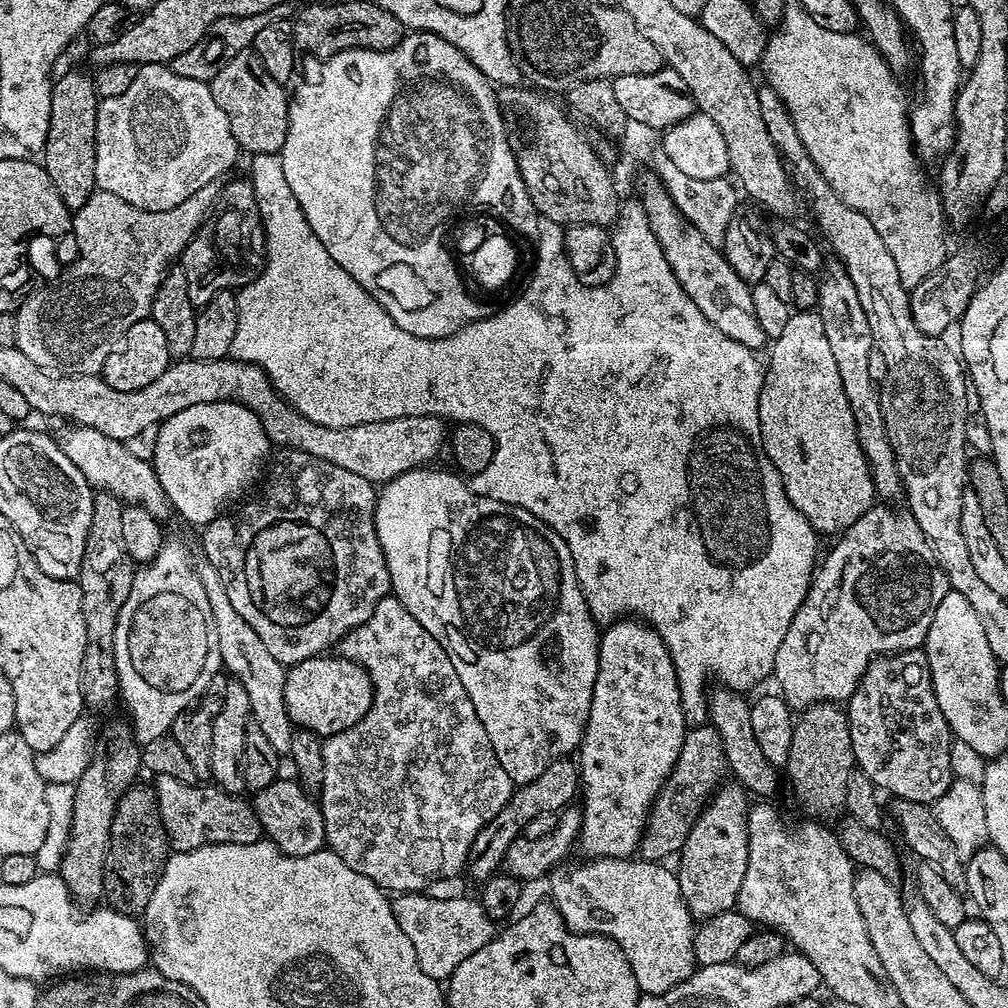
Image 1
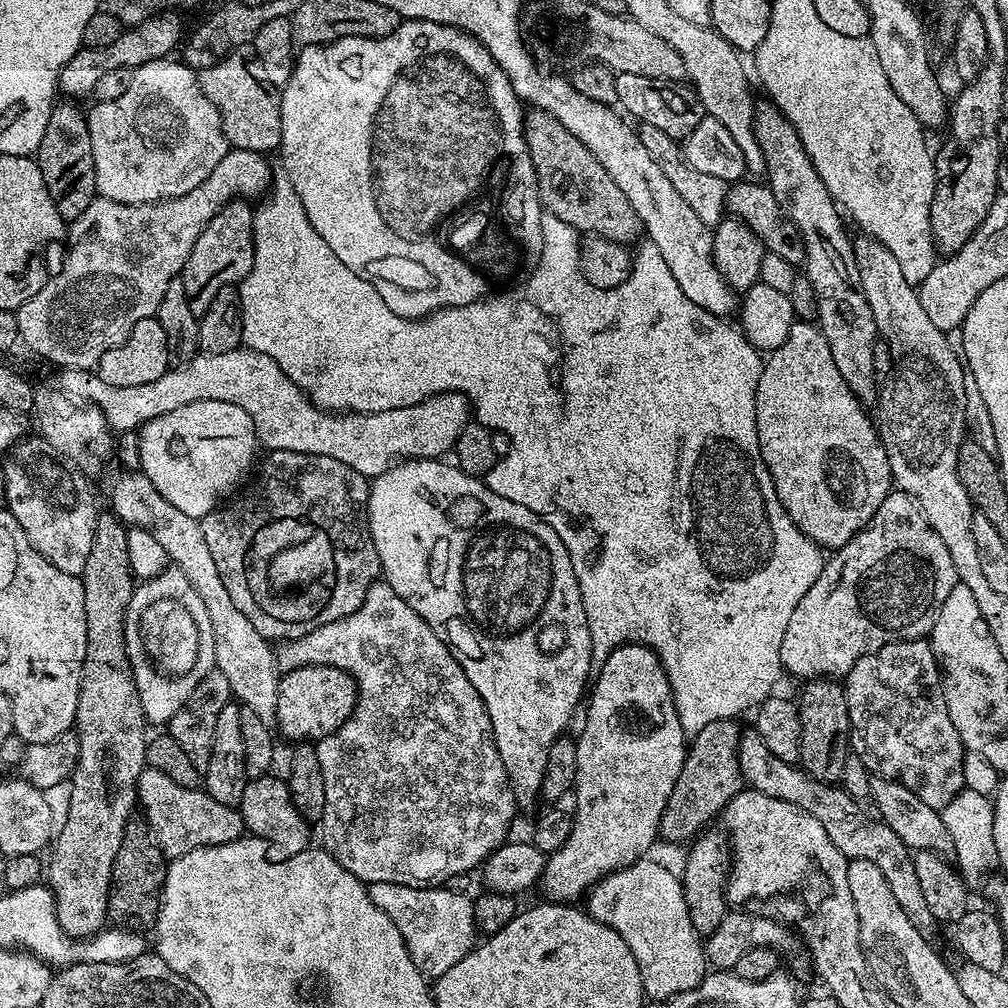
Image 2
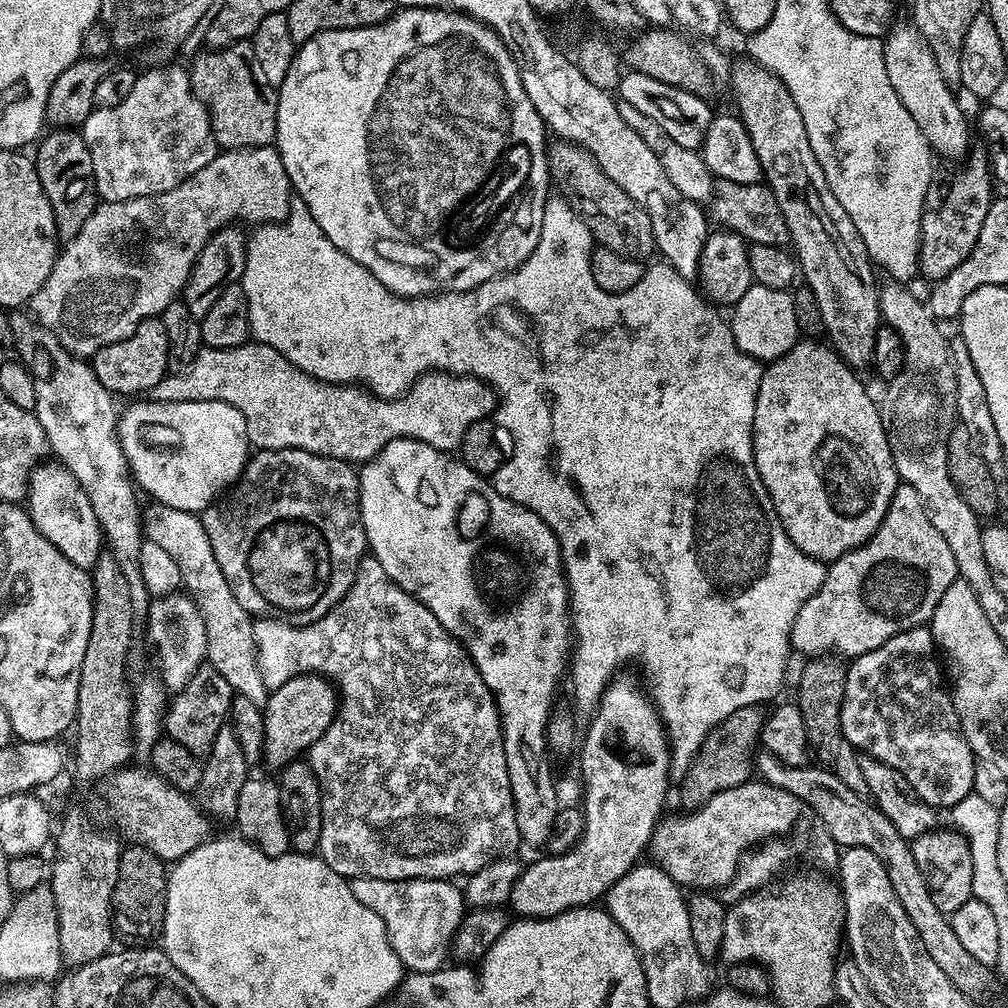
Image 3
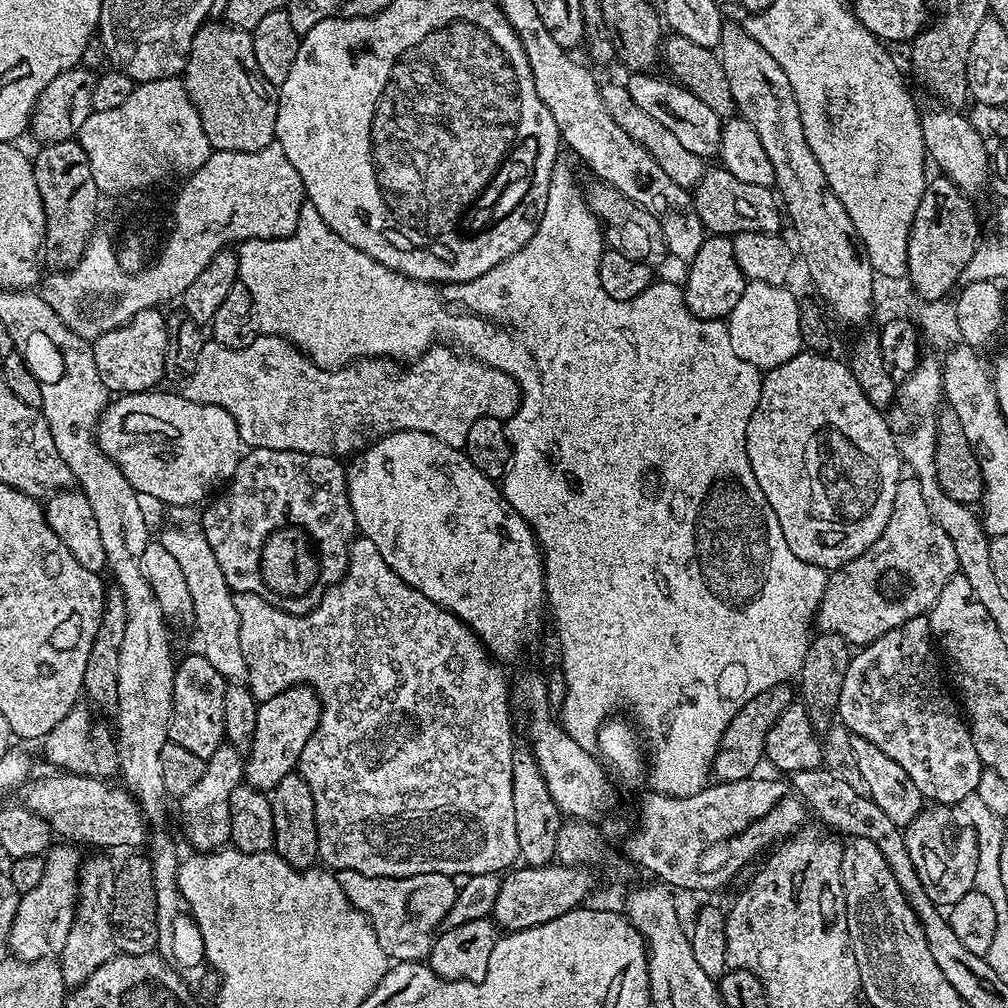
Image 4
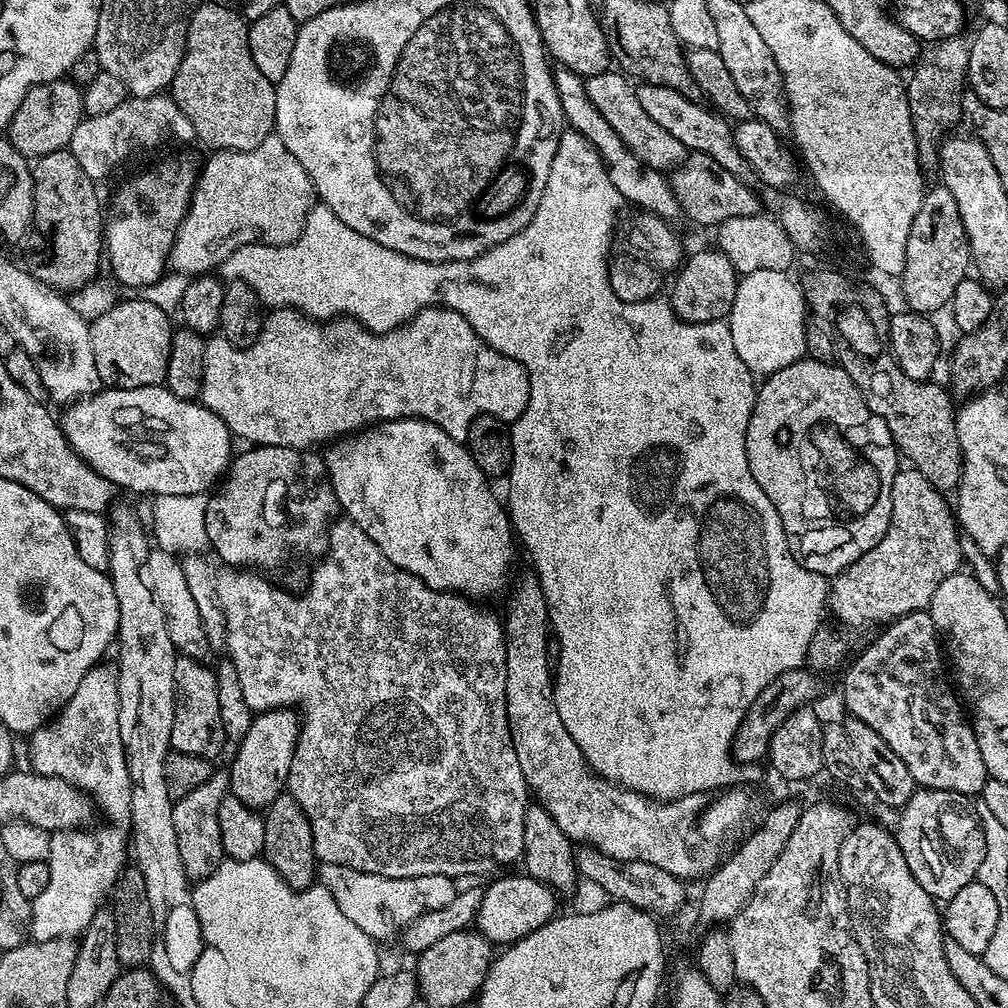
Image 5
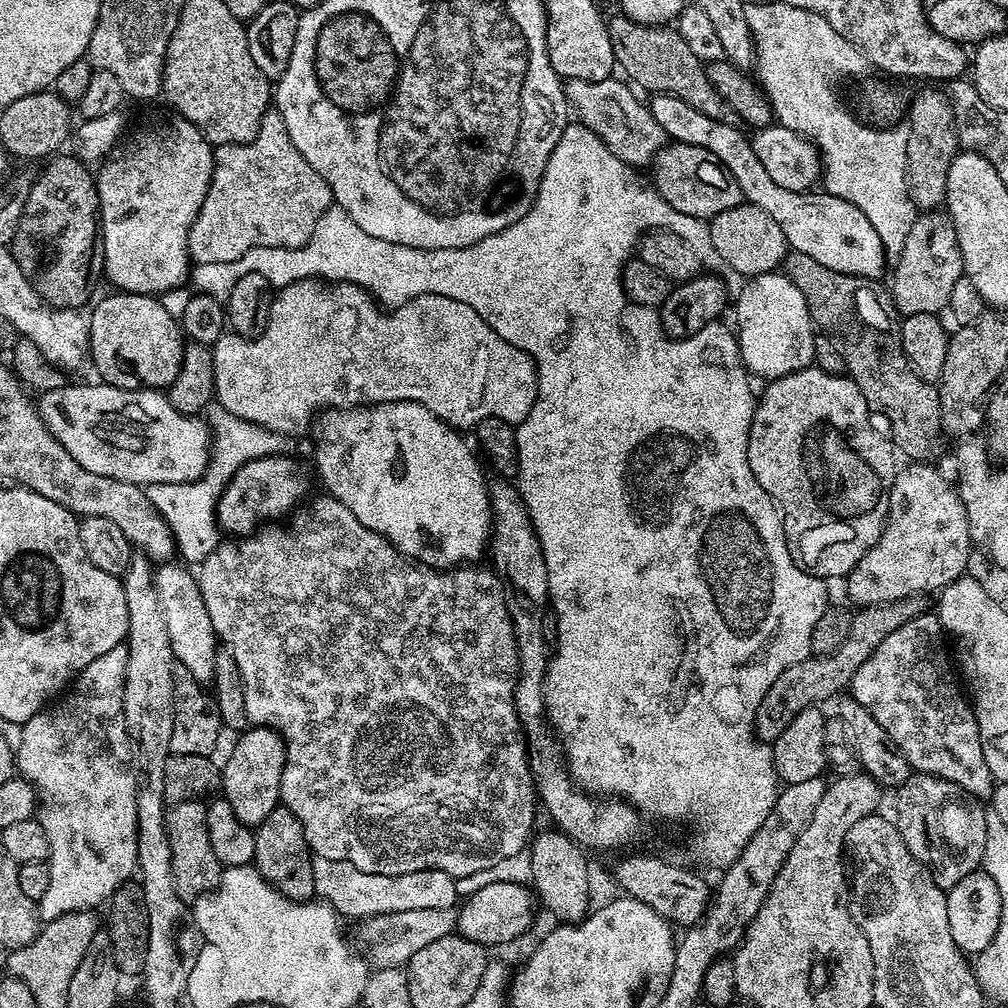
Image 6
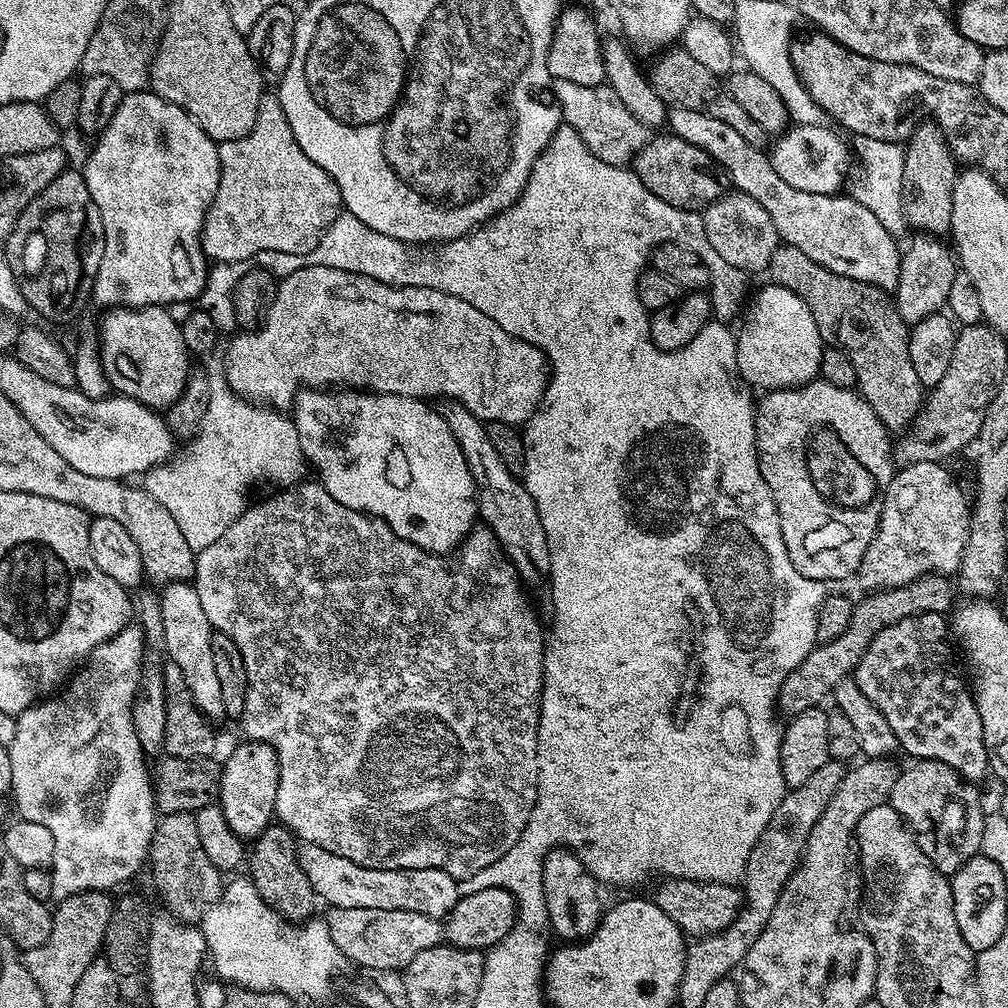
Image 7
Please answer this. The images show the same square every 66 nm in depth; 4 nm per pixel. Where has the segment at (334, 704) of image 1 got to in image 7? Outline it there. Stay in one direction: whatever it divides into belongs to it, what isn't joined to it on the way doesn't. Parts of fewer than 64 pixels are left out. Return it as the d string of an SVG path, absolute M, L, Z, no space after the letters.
M245 739L228 757L222 760L222 782L220 783L219 805L222 814L226 814L226 822L230 830L238 834L240 839L251 842L273 823L276 815L276 799L278 798L278 754L266 744L257 740Z

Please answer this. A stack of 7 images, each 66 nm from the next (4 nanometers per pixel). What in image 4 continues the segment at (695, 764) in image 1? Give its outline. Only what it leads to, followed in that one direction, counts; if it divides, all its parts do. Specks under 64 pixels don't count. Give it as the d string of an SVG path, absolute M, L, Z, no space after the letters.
M785 682L762 690L762 694L750 698L750 702L746 702L746 706L742 706L742 710L738 710L738 714L734 714L730 726L726 726L720 744L716 747L712 772L717 781L747 780L755 773L752 771L759 766L760 760L762 764L765 759L766 734L770 730L770 726L774 726L774 722L778 722L778 714L782 714L782 710L786 710L786 706L794 703L794 688L793 685L792 688L790 685L791 683Z

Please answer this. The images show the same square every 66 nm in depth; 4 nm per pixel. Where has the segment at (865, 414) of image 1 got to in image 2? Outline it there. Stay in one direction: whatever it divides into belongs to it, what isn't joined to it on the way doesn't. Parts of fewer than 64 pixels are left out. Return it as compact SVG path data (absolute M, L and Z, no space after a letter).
M757 103L752 129L764 155L767 185L771 188L778 206L782 206L790 222L794 222L794 226L798 226L802 234L805 259L802 268L810 282L814 282L814 294L818 294L818 327L830 346L830 354L834 354L834 366L838 366L838 374L842 374L846 386L850 386L850 390L860 399L861 404L875 405L878 400L878 373L874 370L874 346L878 342L878 333L874 314L870 314L870 302L866 302L864 291L860 289L860 271L852 249L853 237L848 236L847 230L844 229L845 217L836 201L832 199L830 190L826 190L818 170L813 166L801 133L799 136L795 126L774 105Z

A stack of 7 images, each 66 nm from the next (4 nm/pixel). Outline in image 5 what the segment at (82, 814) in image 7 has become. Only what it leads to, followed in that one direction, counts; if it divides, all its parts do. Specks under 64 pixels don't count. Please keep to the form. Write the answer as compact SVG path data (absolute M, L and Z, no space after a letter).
M101 662L90 669L86 678L78 682L78 690L74 690L70 702L66 702L37 732L31 733L29 739L32 740L28 744L31 771L57 776L80 788L91 796L99 815L101 812L109 820L109 824L101 828L51 833L47 858L50 882L46 882L46 890L42 890L38 898L30 901L30 936L36 942L57 940L63 936L72 938L83 933L84 927L96 915L97 908L116 885L116 879L124 871L130 856L132 783L118 726L120 703L116 674L117 669L113 665L111 668L108 662Z

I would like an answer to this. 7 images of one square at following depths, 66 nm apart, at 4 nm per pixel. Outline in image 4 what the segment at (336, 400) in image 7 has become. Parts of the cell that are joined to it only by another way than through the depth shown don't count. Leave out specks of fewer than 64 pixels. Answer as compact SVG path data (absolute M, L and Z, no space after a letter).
M418 430L391 432L389 436L383 436L375 444L369 444L367 448L355 453L351 457L350 463L346 468L348 493L357 529L367 540L374 542L374 546L378 546L378 554L382 554L382 558L386 558L386 566L393 568L398 574L398 578L402 578L402 582L406 582L414 590L426 594L426 598L430 598L430 602L442 606L447 612L452 612L458 619L469 625L497 661L505 662L504 660L514 659L519 654L520 647L527 640L532 640L539 634L540 623L546 620L544 557L540 551L540 543L536 540L535 532L522 518L522 514L518 514L508 505L497 481L482 474L482 470L478 470L478 466L474 466L474 462L470 462L467 452L446 446L446 442Z

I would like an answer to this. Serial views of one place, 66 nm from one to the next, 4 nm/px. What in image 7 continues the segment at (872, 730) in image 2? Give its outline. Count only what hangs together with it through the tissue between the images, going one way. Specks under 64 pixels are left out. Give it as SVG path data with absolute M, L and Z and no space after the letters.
M923 612L894 622L877 634L874 642L870 642L866 654L858 662L854 679L858 682L858 690L862 690L862 694L866 694L866 698L878 706L882 718L890 722L897 745L905 748L912 758L942 762L964 780L980 782L990 772L986 742L982 738L982 718L978 718L978 706L965 677L960 677L952 665L948 636L950 640L949 621L938 612Z

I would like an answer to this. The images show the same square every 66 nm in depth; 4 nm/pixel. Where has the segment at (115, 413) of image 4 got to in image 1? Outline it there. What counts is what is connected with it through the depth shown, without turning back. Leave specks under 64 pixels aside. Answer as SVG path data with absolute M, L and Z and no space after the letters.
M234 400L206 402L178 410L178 414L161 422L155 432L156 441L152 444L150 459L153 470L158 474L158 482L162 482L162 490L175 515L197 526L209 524L225 511L224 503L227 500L242 495L244 488L251 486L252 479L259 474L270 449L270 441L262 422L247 406Z

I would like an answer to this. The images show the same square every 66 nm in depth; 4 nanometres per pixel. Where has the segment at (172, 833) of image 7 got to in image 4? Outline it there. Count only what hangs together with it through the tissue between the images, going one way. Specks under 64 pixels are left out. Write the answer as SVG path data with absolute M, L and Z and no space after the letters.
M227 742L218 746L218 750L214 750L214 754L205 763L202 770L202 778L194 787L184 796L179 797L180 804L180 820L184 823L184 836L193 844L195 851L200 854L210 852L219 852L230 841L230 794L244 780L244 762L245 757L238 750L234 750L234 746L230 746Z

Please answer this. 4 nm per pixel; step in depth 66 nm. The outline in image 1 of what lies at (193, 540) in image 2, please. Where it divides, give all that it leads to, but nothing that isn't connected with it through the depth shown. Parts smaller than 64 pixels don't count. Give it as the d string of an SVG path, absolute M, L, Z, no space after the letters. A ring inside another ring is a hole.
M76 424L75 426L64 426L60 436L55 437L55 442L82 470L86 482L93 490L103 490L114 494L119 500L123 500L125 505L137 504L147 510L150 515L161 522L167 521L166 518L171 515L172 507L162 490L162 482L158 482L158 474L152 468L151 459L139 456L136 452L131 452L129 445L122 440L115 440L102 430L94 430L85 424ZM204 562L199 565L198 571L202 586L206 590L206 598L210 598L210 611L214 614L214 626L218 629L218 650L223 671L231 679L246 686L246 695L250 698L250 710L252 711L250 719L258 722L262 735L272 743L274 750L287 754L290 750L294 725L284 701L285 665L280 664L278 658L270 654L270 650L266 650L262 638L258 638L258 634L254 634L254 629L247 624L246 618L242 618L242 614L234 610L234 605L230 603L230 597L226 594L226 586L222 586L222 578L218 578L218 570L214 570L214 566Z

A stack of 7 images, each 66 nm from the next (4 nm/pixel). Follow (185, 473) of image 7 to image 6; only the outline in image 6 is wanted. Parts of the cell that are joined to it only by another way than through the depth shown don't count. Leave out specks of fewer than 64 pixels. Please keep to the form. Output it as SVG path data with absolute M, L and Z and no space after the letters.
M213 407L207 413L206 423L212 433L208 469L198 479L185 484L149 484L146 488L150 502L173 532L179 559L192 566L199 565L222 542L222 533L216 522L216 507L232 475L254 458L277 455L276 444L269 444L265 434L240 436L242 421L225 408Z

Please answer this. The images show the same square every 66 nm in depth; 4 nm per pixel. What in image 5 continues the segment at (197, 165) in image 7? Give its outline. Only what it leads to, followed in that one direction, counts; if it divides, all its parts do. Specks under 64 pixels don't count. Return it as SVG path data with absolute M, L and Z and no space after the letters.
M164 160L161 164L156 164L153 168L148 168L145 172L140 172L137 176L132 176L116 193L112 196L112 205L106 208L106 223L104 226L104 242L106 245L106 260L112 263L112 272L128 288L148 288L159 285L160 277L165 275L166 269L170 264L172 247L176 241L176 231L184 221L184 216L188 212L188 204L192 201L192 191L196 188L196 177L198 175L197 165L192 165L188 160Z

